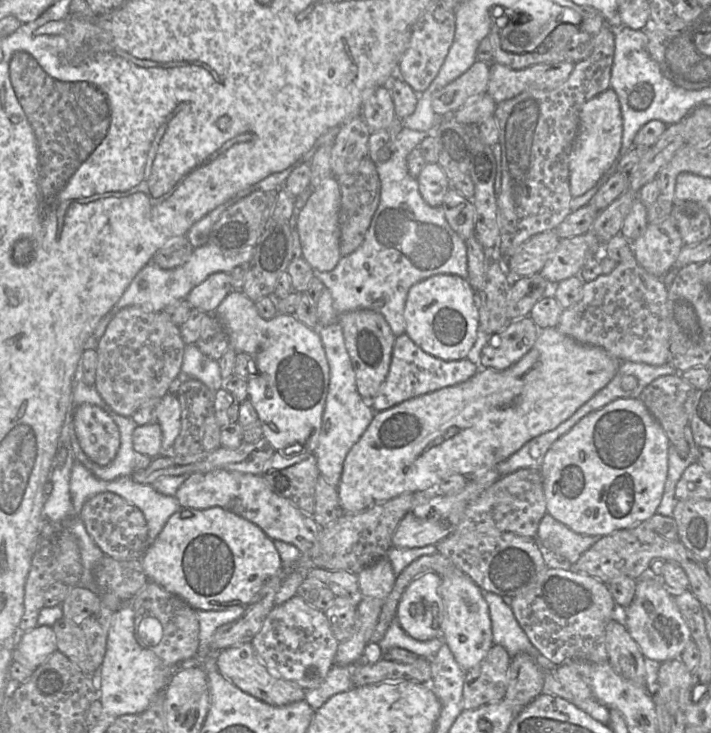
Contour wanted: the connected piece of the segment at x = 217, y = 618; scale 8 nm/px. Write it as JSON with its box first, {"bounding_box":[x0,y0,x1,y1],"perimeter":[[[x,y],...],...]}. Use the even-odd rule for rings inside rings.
{"bounding_box":[189,605,245,663],"perimeter":[[[236,605],[223,610],[196,610],[199,623],[198,652],[189,661],[201,663],[201,659],[207,658],[207,656],[214,657],[215,653],[210,650],[210,641],[214,631],[218,627],[240,618],[245,609],[245,606]]]}

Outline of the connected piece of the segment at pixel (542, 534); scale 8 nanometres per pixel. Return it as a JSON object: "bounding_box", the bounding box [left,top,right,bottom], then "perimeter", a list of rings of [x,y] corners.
{"bounding_box":[536,514,600,567],"perimeter":[[[545,514],[541,519],[536,535],[537,543],[546,554],[546,561],[550,566],[556,567],[573,565],[599,538],[600,537],[577,534],[549,514]]]}

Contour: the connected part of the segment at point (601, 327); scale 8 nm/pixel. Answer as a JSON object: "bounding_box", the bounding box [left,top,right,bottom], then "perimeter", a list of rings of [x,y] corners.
{"bounding_box":[557,256,670,364],"perimeter":[[[632,256],[617,263],[611,273],[584,283],[578,301],[563,309],[557,328],[580,343],[604,349],[620,361],[667,364],[670,350],[667,287],[662,278],[649,274]]]}

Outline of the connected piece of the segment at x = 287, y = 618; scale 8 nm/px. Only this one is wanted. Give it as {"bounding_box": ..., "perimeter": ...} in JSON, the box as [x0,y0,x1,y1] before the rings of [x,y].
{"bounding_box":[251,597,339,690],"perimeter":[[[301,597],[274,605],[251,644],[264,665],[278,677],[303,690],[318,688],[334,666],[339,641],[334,637],[323,611],[307,604]]]}

